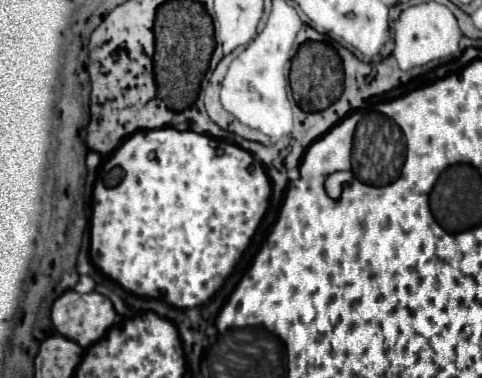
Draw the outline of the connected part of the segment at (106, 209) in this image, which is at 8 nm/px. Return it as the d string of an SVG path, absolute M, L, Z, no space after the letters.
M162 127L154 131L136 131L110 155L98 169L98 179L94 185L94 209L92 209L92 229L90 229L90 259L96 267L100 267L108 277L118 281L124 289L152 297L152 299L166 299L170 305L180 307L180 309L190 309L206 303L226 281L226 277L232 273L236 267L238 259L242 257L244 249L248 247L256 227L260 225L266 209L268 209L268 199L270 199L272 187L270 179L266 175L266 169L260 161L256 161L246 149L240 149L234 143L228 143L226 139L218 139L212 135L202 135L196 131L178 131L174 127Z

